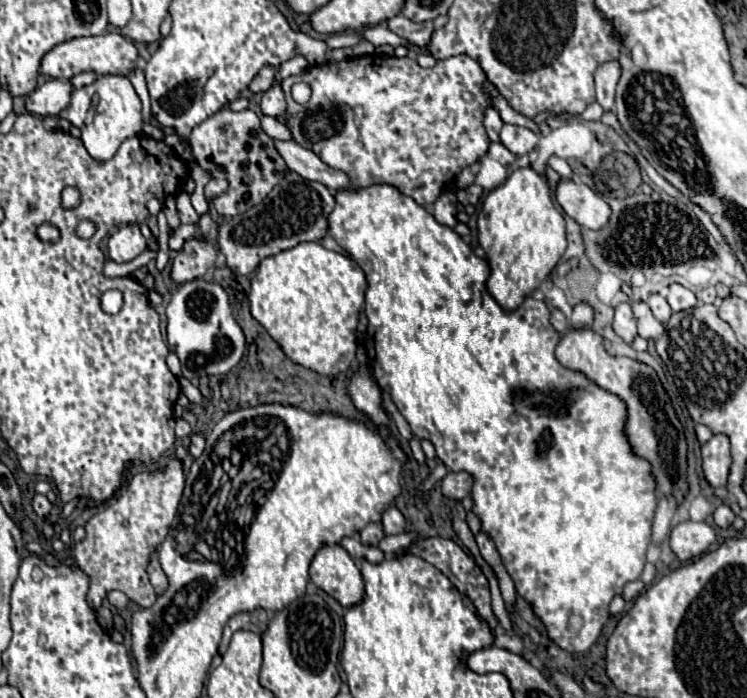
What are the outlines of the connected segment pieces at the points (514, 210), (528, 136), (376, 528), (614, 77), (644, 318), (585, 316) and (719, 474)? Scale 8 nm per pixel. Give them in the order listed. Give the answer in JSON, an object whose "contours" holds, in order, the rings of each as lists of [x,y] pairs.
{"contours":[[[[531,166],[517,168],[501,186],[489,192],[489,196],[483,202],[483,208],[479,212],[479,244],[487,254],[487,262],[491,266],[491,276],[487,280],[487,288],[491,296],[507,310],[515,310],[523,296],[531,294],[555,268],[559,258],[563,256],[567,248],[567,236],[565,236],[565,220],[561,212],[553,204],[553,196],[549,190],[549,184],[545,176],[535,172]]],[[[503,124],[499,138],[501,138],[501,144],[517,156],[529,154],[539,142],[539,136],[535,132],[521,126],[513,126],[513,124]]],[[[367,524],[359,532],[359,536],[361,536],[361,544],[365,544],[365,546],[377,546],[381,542],[381,539],[383,539],[383,528],[381,528],[381,524]]],[[[605,62],[595,72],[595,88],[597,88],[597,102],[603,106],[603,110],[611,110],[615,102],[615,88],[621,78],[621,66],[619,62]]],[[[635,302],[633,304],[633,314],[639,324],[639,336],[645,340],[657,340],[663,336],[663,324],[651,314],[649,306],[645,302]]],[[[577,304],[577,306],[573,308],[571,318],[569,318],[569,326],[571,326],[573,330],[585,330],[585,328],[589,328],[591,324],[593,324],[593,310],[591,310],[591,306],[587,306],[587,304]]],[[[715,434],[707,444],[701,446],[705,478],[711,486],[725,486],[731,470],[731,450],[729,438],[725,434]]]]}

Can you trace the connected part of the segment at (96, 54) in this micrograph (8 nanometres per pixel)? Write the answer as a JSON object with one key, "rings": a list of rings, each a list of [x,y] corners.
{"rings":[[[101,34],[89,38],[73,38],[69,42],[55,46],[51,52],[43,56],[41,74],[47,74],[57,80],[69,80],[81,72],[95,72],[99,76],[103,74],[129,76],[137,66],[139,66],[139,50],[129,38],[123,38],[121,34]]]}

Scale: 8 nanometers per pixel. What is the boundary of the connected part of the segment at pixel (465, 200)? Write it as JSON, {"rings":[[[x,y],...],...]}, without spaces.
{"rings":[[[471,184],[471,186],[467,186],[467,188],[459,188],[459,190],[457,190],[457,200],[459,200],[463,206],[465,206],[465,204],[477,204],[481,192],[483,192],[481,186]]]}

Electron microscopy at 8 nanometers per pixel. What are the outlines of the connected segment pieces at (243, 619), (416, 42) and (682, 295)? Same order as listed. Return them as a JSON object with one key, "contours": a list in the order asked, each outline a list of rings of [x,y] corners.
{"contours":[[[[235,614],[223,628],[223,638],[221,638],[221,646],[219,646],[219,652],[225,654],[227,646],[229,646],[229,640],[231,640],[231,634],[241,630],[241,628],[247,628],[247,630],[255,630],[255,632],[261,632],[257,620],[253,618],[253,614]]],[[[397,14],[395,18],[387,20],[387,28],[417,48],[427,48],[431,34],[435,30],[433,22],[419,22],[417,24],[417,22],[407,20],[403,14]]],[[[671,284],[669,286],[669,298],[667,298],[669,306],[673,312],[681,312],[681,310],[689,310],[697,306],[697,298],[691,290],[683,288],[681,284]]]]}

